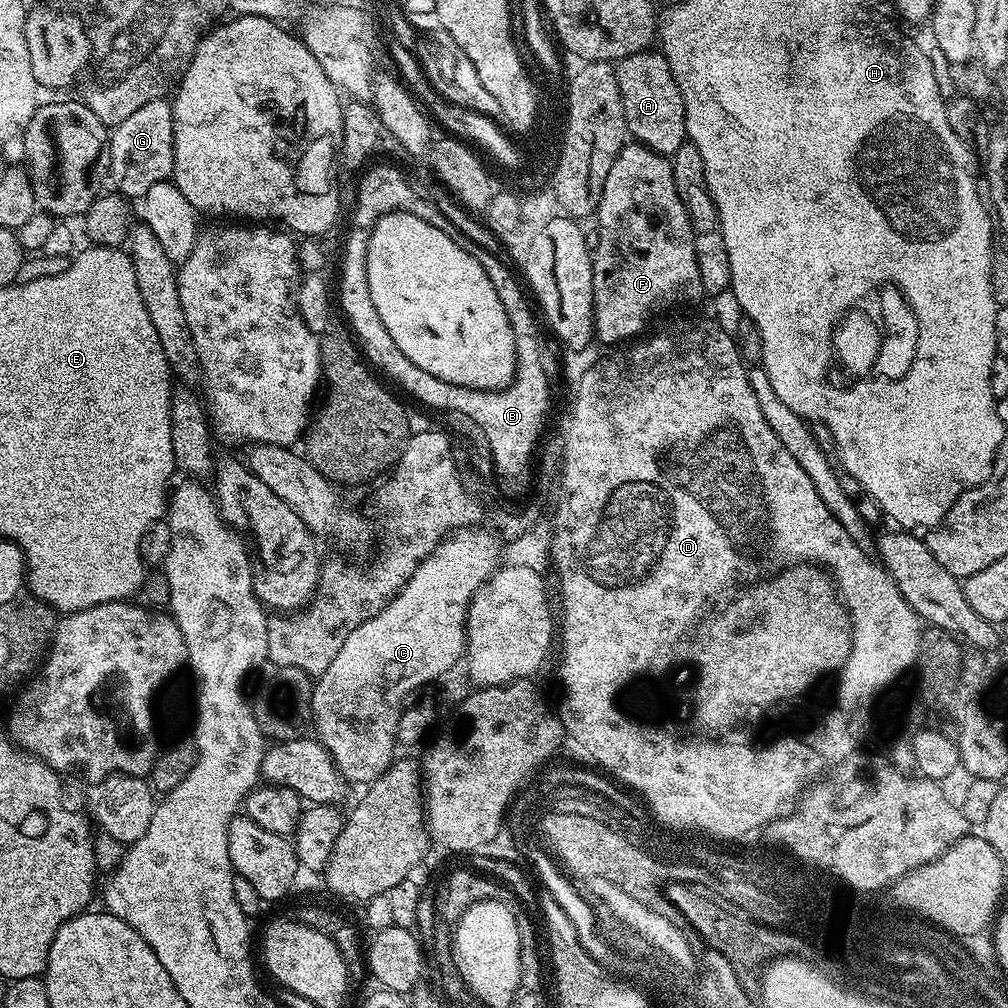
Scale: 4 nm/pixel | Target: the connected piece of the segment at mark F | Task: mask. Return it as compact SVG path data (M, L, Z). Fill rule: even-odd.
M625 143L614 158L606 176L606 191L601 196L594 220L600 223L600 245L592 252L592 285L594 286L594 318L597 341L620 346L645 331L648 320L675 304L692 304L705 295L702 278L698 278L698 262L694 254L694 234L682 198L674 186L672 161L659 156L644 144Z

